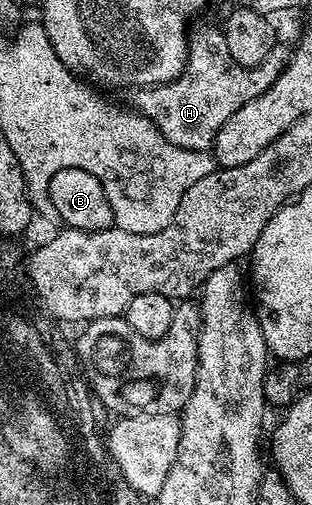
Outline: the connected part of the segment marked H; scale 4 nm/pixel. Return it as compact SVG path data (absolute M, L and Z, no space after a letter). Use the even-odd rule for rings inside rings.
M212 23L193 26L188 37L188 60L178 78L171 83L159 83L157 87L146 87L135 92L131 106L157 127L174 145L191 151L208 151L216 142L218 129L242 109L254 97L262 97L266 89L278 81L288 67L289 48L277 41L274 49L266 53L266 61L253 67L243 67L230 57L226 49L223 30Z

